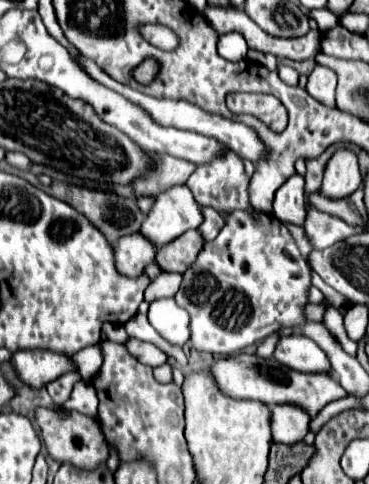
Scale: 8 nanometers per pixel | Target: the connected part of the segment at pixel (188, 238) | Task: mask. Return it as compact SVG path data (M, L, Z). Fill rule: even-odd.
M189 230L183 236L177 236L169 244L161 246L155 254L155 264L163 272L183 274L185 268L189 268L189 264L193 264L193 260L197 258L201 246L203 246L203 238L199 236L199 232Z

